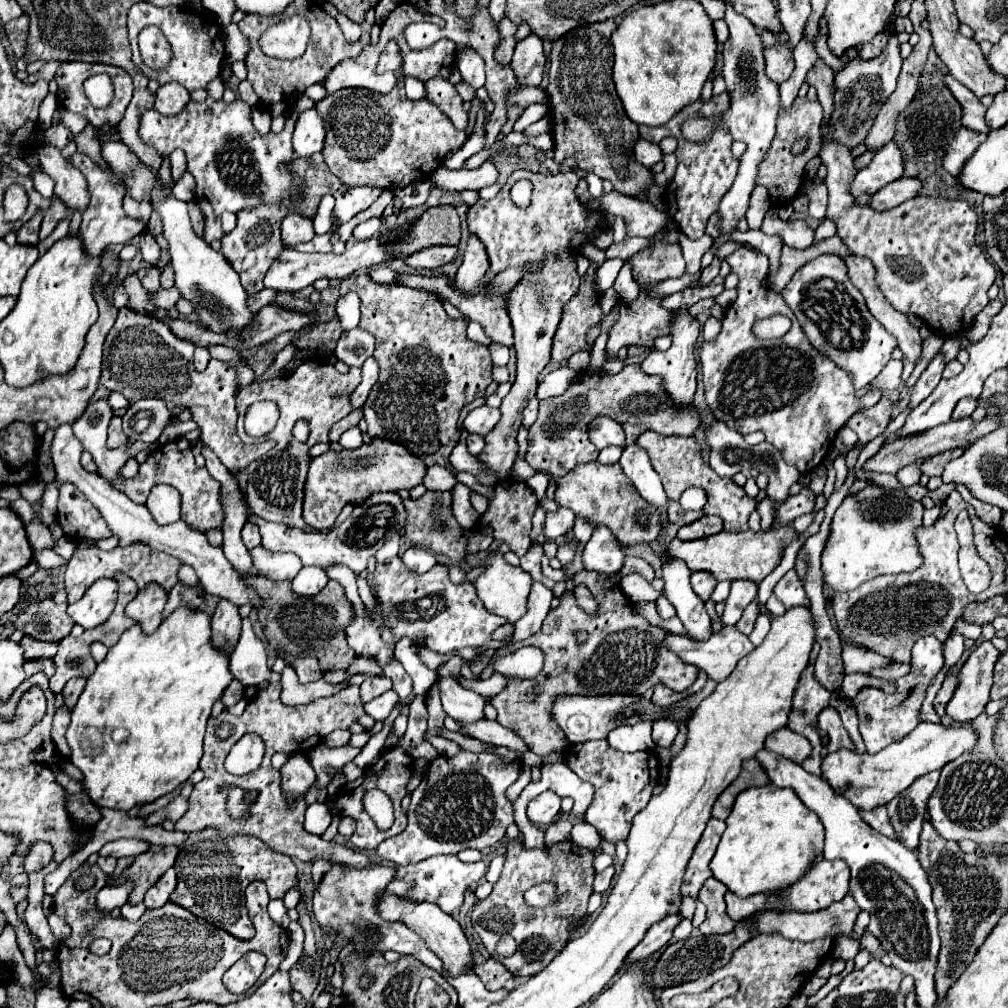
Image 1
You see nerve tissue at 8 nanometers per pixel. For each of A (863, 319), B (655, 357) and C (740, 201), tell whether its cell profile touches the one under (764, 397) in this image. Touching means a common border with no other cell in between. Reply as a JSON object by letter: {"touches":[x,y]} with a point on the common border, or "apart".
{"A":{"touches":[812,344]},"B":{"touches":[696,359]},"C":{"touches":[762,253]}}

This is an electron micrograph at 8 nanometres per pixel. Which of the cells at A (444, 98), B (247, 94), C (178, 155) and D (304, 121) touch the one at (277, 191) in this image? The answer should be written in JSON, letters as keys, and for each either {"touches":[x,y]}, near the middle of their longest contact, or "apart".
{"A":"apart","B":{"touches":[244,101]},"C":{"touches":[184,155]},"D":{"touches":[292,134]}}

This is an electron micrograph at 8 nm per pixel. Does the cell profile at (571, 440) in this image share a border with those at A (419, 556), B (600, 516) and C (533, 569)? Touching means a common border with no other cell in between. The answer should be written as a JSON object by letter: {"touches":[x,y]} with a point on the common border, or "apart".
{"A":"apart","B":{"touches":[575,467]},"C":"apart"}

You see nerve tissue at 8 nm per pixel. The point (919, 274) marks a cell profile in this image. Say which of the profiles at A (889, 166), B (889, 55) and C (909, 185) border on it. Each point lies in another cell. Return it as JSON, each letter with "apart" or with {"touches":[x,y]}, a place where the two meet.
{"A":{"touches":[850,185]},"B":{"touches":[839,142]},"C":{"touches":[891,207]}}

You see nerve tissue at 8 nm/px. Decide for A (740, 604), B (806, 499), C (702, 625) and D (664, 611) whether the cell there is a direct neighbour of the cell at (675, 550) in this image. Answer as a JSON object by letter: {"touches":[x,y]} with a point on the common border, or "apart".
{"A":{"touches":[745,579]},"B":{"touches":[783,525]},"C":{"touches":[680,561]},"D":"apart"}

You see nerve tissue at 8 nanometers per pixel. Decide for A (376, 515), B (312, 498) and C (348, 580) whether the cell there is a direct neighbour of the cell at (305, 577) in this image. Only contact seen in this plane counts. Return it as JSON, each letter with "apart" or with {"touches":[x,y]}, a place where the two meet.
{"A":{"touches":[314,565]},"B":"apart","C":{"touches":[325,574]}}

